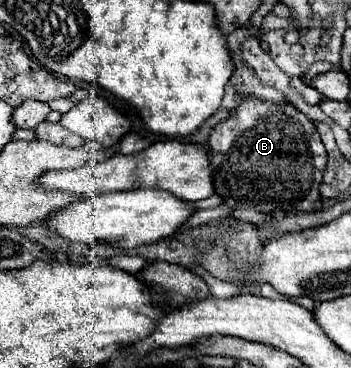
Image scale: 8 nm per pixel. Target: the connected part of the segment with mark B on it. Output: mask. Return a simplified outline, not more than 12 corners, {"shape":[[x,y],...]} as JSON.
{"shape":[[253,94],[209,136],[231,208],[317,212],[327,150]]}

